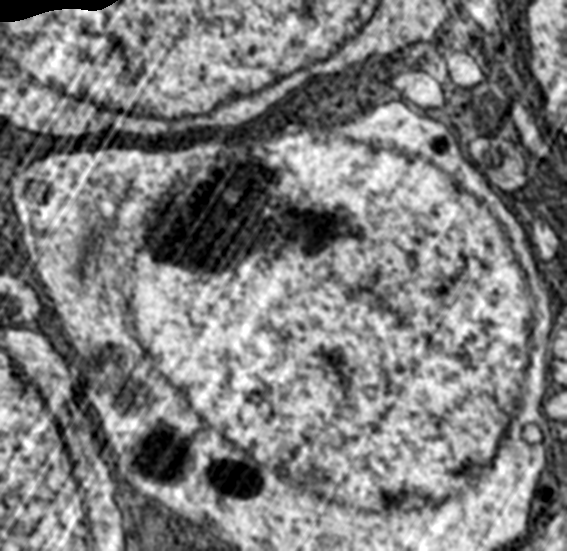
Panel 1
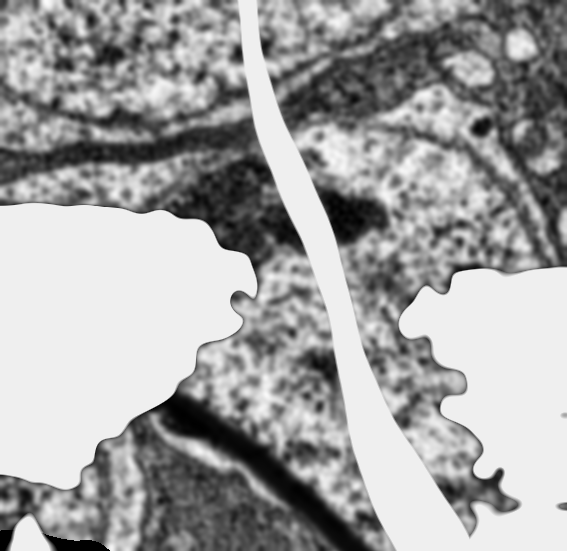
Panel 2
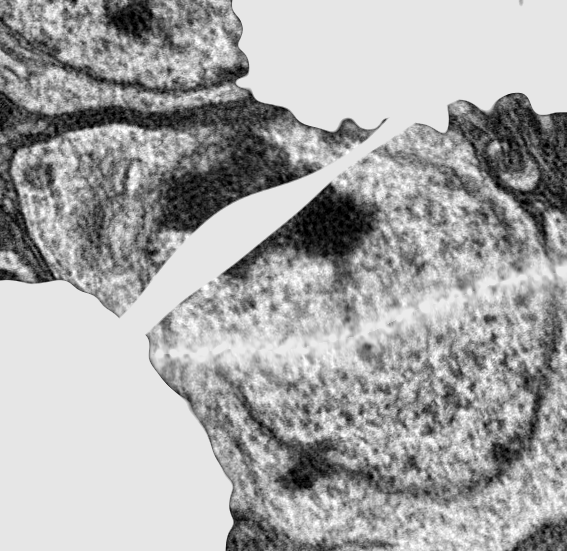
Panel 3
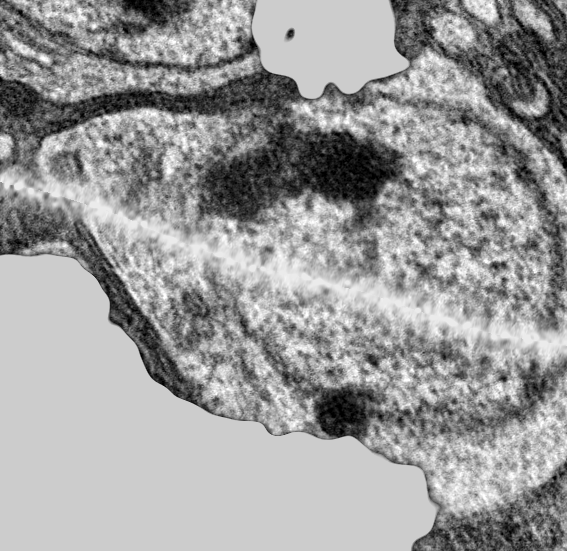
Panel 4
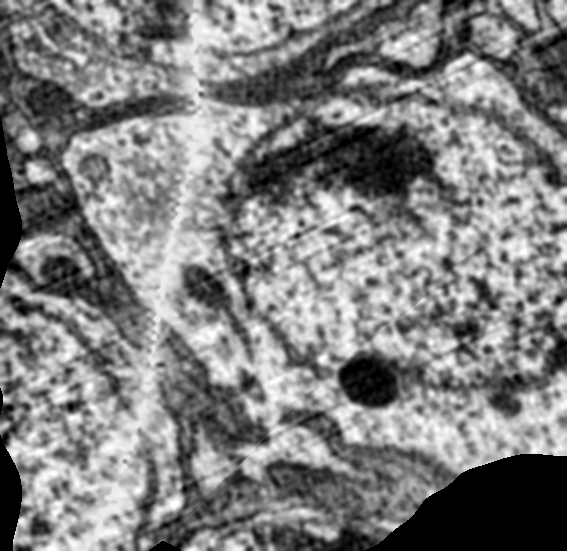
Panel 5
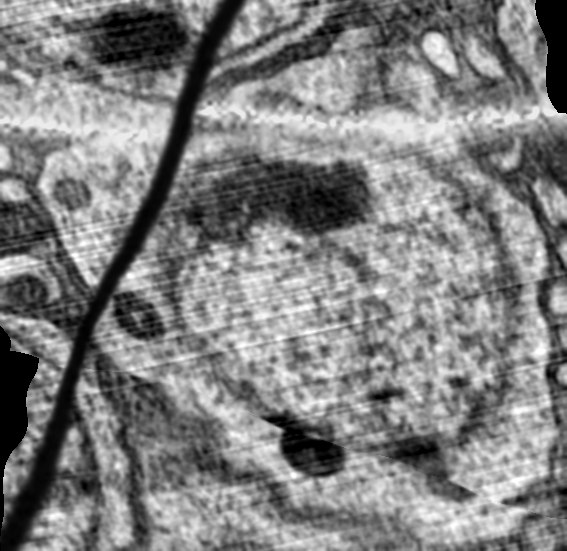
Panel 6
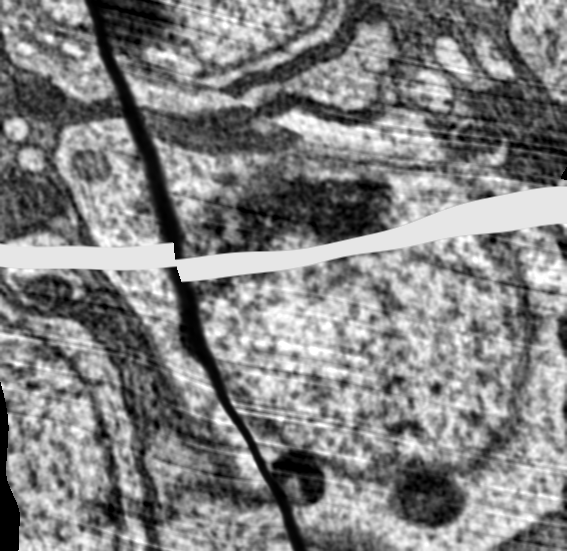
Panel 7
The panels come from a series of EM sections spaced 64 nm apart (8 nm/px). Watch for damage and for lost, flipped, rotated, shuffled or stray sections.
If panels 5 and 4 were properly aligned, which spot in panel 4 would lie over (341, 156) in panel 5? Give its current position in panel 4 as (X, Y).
(310, 163)

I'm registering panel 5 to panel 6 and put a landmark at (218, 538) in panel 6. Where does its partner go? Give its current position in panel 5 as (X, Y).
(280, 474)

